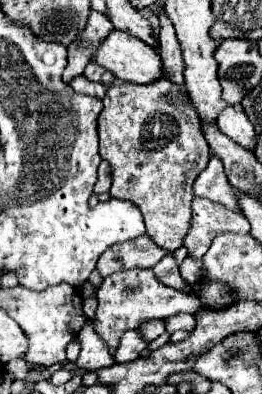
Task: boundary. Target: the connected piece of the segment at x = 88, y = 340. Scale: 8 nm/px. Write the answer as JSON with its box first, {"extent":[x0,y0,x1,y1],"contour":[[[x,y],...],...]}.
{"extent":[75,321,115,372],"contour":[[[93,321],[82,328],[77,335],[77,340],[81,347],[79,358],[75,362],[77,368],[89,372],[89,370],[101,370],[103,366],[115,364],[114,355],[109,353],[109,348],[105,348],[105,342],[94,331]]]}

